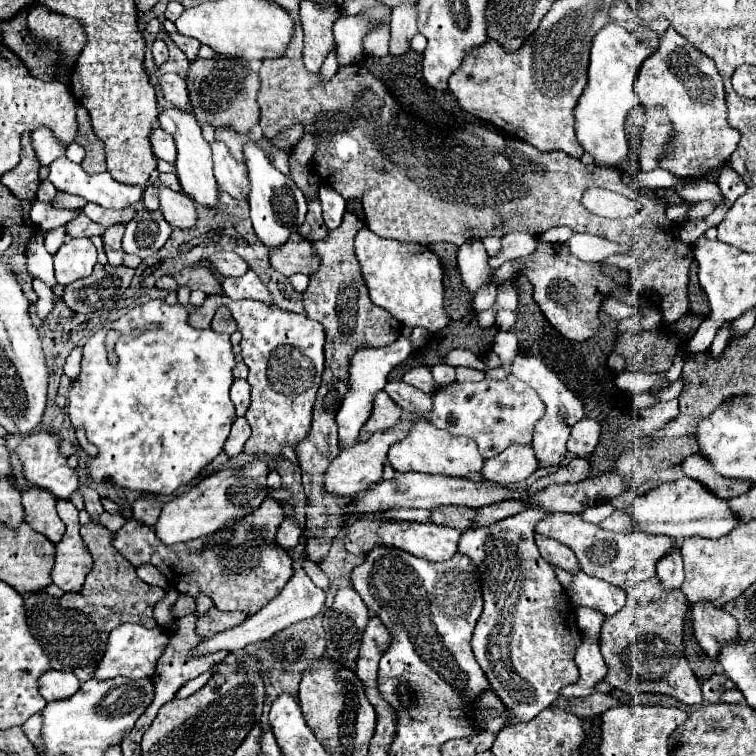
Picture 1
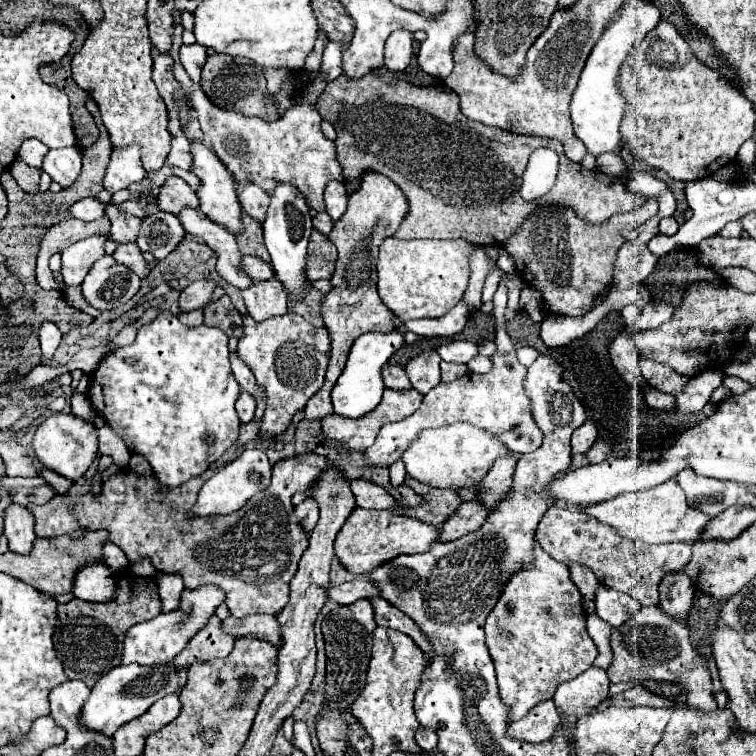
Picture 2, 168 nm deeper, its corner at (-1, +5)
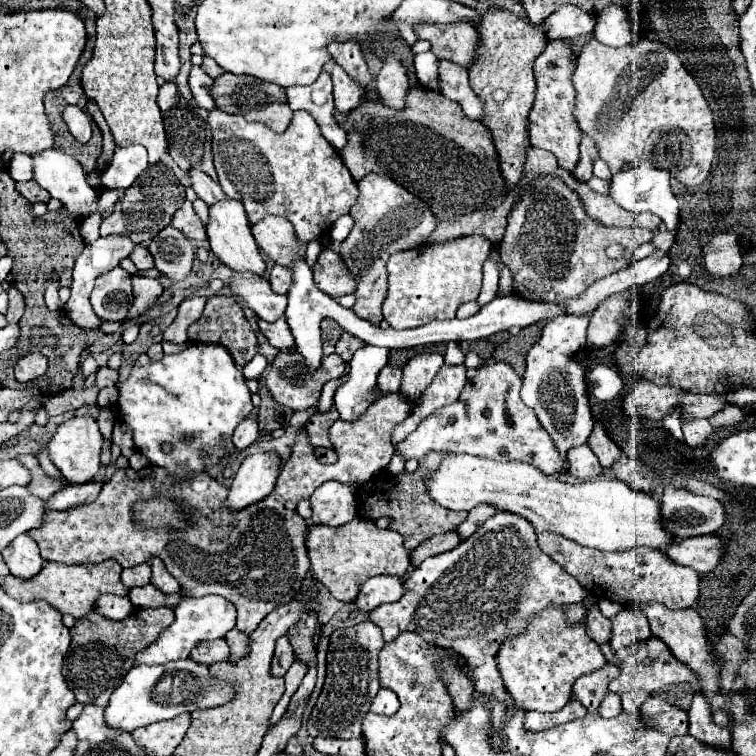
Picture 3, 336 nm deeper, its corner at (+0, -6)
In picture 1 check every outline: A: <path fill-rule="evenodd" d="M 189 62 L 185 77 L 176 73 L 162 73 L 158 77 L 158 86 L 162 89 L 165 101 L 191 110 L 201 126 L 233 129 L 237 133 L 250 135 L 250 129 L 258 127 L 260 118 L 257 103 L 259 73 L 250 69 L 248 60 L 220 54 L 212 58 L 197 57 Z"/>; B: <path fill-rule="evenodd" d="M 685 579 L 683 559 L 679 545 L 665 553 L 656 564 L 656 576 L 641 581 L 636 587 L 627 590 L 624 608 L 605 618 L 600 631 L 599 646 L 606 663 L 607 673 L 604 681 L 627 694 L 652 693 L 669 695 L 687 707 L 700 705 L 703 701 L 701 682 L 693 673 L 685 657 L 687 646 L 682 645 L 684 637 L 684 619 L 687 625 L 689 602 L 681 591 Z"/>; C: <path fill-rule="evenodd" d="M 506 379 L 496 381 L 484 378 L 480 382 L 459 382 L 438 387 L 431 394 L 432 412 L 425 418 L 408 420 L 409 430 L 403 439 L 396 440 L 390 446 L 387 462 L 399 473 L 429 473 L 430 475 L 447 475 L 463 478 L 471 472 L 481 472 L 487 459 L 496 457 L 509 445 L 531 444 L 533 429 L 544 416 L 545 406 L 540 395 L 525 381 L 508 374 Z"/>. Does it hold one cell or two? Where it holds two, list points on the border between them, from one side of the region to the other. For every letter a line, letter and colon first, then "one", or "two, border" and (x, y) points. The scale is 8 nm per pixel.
A: two, border (184, 77), (187, 93), (191, 109)
B: two, border (657, 575), (659, 581), (665, 587), (680, 588)
C: two, border (424, 419), (430, 421), (438, 428), (443, 428), (454, 434), (468, 436), (485, 459)

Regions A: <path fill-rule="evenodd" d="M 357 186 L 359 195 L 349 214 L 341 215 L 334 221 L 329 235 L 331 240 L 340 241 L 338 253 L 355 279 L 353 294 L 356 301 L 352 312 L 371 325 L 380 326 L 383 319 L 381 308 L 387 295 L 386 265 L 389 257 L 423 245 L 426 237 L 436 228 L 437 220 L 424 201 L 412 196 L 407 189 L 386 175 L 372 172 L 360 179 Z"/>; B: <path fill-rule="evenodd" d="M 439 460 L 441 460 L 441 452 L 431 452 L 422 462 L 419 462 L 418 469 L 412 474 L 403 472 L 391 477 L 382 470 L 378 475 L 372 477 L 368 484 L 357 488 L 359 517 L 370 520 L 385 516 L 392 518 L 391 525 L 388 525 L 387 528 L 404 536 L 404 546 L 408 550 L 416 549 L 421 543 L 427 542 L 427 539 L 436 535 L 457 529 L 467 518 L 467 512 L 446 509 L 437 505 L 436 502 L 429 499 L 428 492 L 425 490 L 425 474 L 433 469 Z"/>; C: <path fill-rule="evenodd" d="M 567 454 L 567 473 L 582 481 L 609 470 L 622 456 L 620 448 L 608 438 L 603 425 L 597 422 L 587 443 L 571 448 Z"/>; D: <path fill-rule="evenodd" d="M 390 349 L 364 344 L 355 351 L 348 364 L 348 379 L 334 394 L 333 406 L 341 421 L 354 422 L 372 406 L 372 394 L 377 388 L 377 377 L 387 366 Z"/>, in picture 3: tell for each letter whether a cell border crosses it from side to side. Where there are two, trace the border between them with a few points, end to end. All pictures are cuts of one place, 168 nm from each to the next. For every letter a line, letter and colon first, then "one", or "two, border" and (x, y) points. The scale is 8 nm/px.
A: two, border (349, 213), (352, 218), (352, 225), (349, 233), (341, 242)
B: one
C: two, border (587, 443), (595, 456), (603, 469)
D: one

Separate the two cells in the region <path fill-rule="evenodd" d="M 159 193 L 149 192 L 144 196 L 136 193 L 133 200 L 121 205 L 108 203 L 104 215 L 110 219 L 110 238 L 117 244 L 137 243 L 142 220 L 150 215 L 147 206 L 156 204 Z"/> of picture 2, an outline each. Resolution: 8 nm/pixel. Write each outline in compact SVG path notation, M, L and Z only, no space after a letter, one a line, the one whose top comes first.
M160 191L149 192L149 194L144 196L136 193L134 194L135 198L133 198L133 200L127 200L121 203L120 209L122 209L125 215L136 216L142 221L150 215L149 212L147 212L147 206L156 204L159 193Z
M108 203L104 215L110 219L110 238L117 244L137 243L142 221L125 215L120 205Z

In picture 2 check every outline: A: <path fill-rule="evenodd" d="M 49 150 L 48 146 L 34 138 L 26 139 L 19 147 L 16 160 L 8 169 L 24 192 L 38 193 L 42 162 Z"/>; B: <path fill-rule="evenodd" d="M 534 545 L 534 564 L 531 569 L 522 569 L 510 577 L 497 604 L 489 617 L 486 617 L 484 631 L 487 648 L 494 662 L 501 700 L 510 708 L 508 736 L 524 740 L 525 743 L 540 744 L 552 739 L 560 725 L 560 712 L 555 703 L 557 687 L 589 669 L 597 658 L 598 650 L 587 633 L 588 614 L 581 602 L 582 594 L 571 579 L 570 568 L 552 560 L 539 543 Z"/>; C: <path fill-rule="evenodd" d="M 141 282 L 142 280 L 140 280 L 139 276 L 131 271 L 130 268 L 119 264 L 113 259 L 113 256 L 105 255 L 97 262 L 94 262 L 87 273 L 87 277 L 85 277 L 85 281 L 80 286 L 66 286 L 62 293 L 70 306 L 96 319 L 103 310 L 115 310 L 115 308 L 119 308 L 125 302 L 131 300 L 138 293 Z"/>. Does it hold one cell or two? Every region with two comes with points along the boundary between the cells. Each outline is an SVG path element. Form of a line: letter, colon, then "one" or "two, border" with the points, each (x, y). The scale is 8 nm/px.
A: two, border (16, 159), (18, 158), (24, 163), (41, 169)
B: two, border (554, 699), (545, 699), (537, 703), (525, 715), (510, 722)
C: two, border (80, 285), (84, 299), (101, 311)

